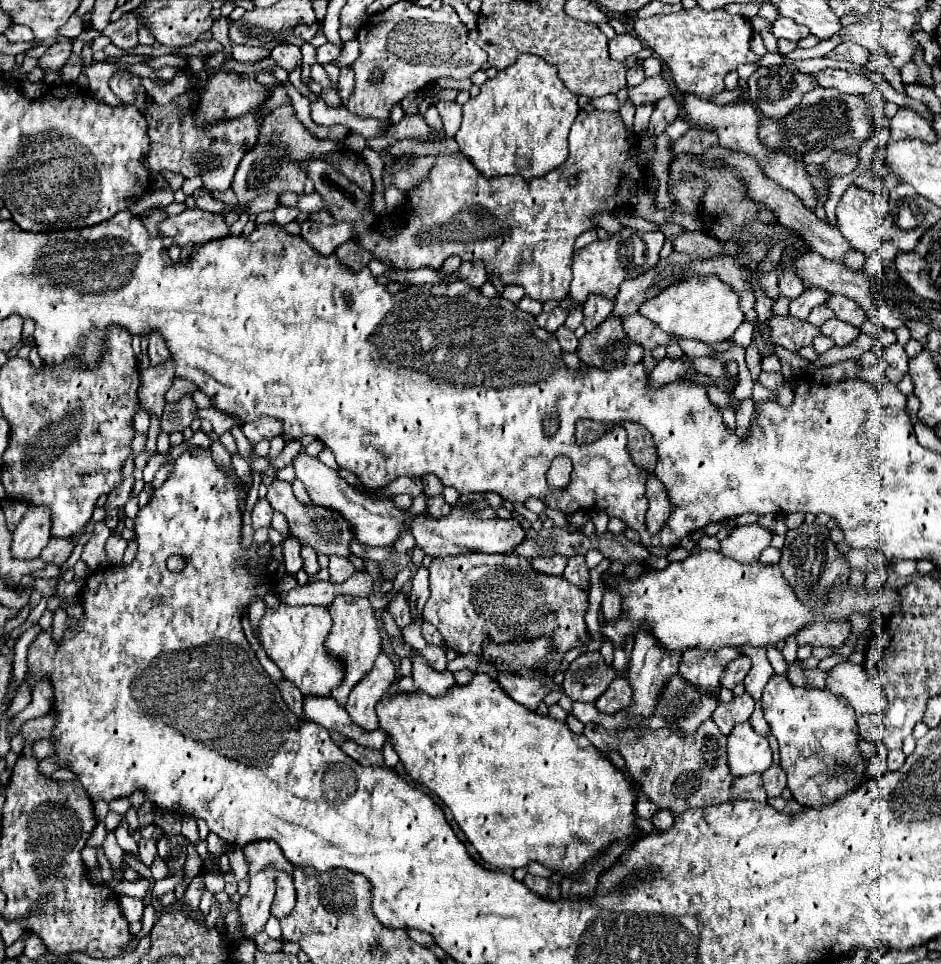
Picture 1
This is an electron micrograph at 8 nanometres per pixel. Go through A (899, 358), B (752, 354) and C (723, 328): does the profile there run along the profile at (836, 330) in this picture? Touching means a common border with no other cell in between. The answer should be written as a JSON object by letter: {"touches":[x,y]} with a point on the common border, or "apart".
{"A":"apart","B":"apart","C":"apart"}

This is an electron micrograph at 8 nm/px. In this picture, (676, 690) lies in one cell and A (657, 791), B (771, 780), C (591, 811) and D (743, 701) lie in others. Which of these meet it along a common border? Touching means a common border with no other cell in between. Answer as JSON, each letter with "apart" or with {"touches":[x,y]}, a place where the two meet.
{"A":{"touches":[695,730]},"B":"apart","C":"apart","D":{"touches":[715,709]}}

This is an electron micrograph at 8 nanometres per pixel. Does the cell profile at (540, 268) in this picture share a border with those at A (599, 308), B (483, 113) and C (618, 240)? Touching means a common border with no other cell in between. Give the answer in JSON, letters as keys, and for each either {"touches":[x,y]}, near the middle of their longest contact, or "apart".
{"A":"apart","B":{"touches":[482,173]},"C":{"touches":[571,273]}}

